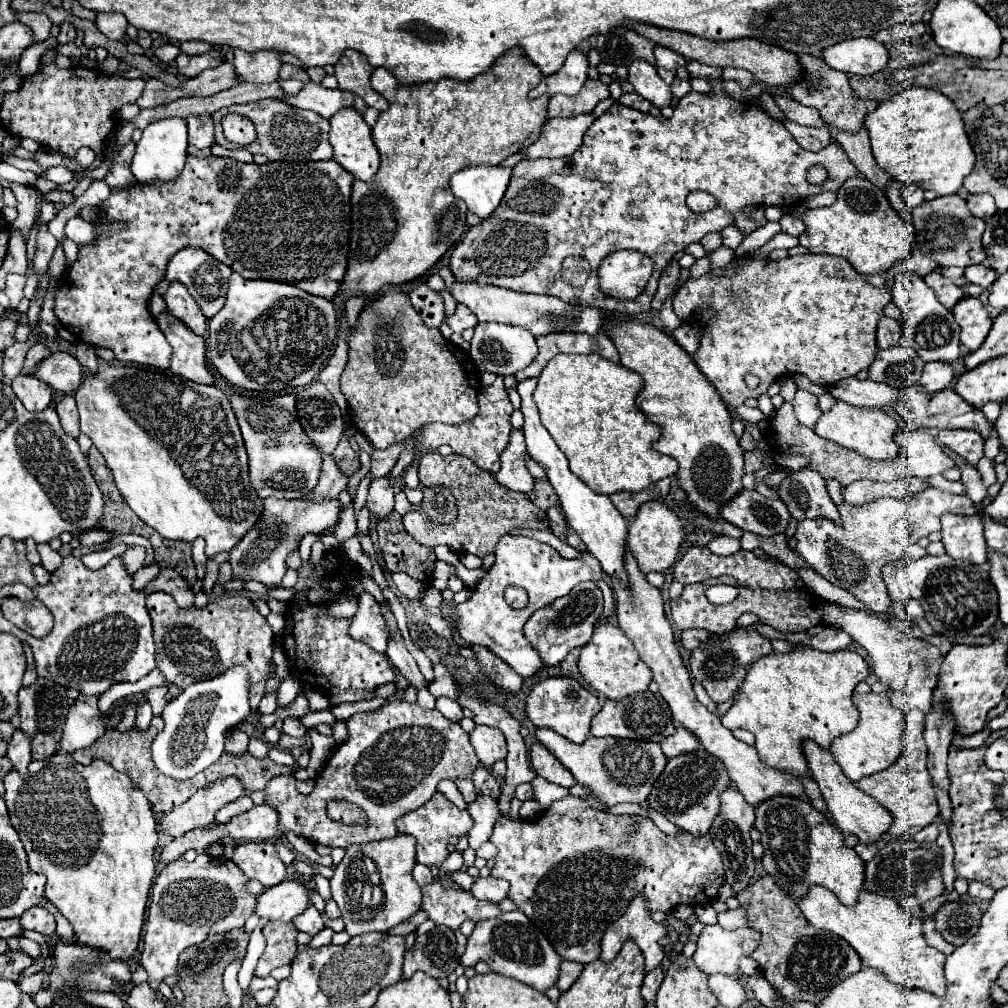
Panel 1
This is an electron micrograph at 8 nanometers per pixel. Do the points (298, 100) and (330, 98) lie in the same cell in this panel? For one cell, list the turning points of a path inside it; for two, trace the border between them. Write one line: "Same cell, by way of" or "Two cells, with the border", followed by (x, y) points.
Same cell, by way of (314, 94)

